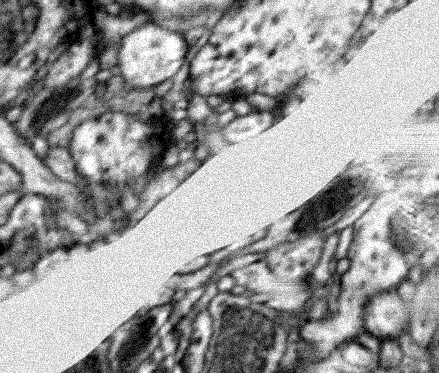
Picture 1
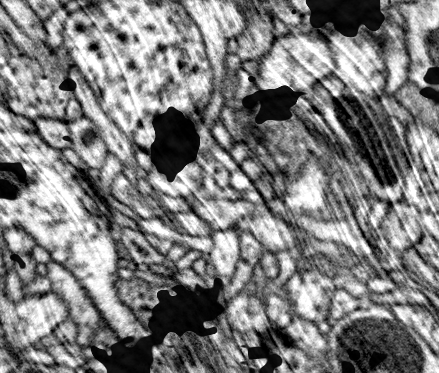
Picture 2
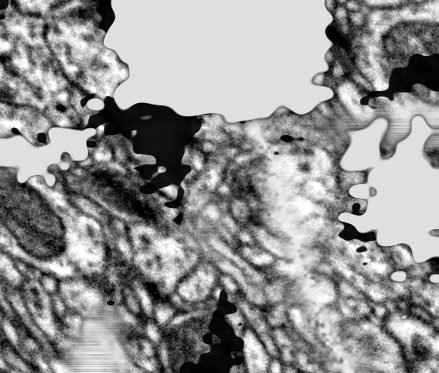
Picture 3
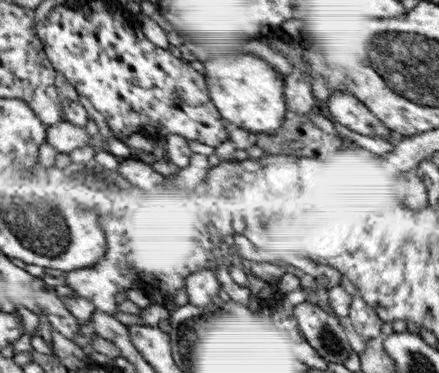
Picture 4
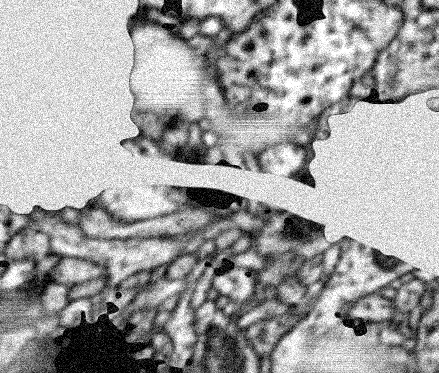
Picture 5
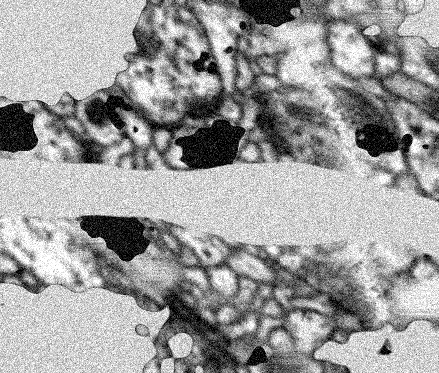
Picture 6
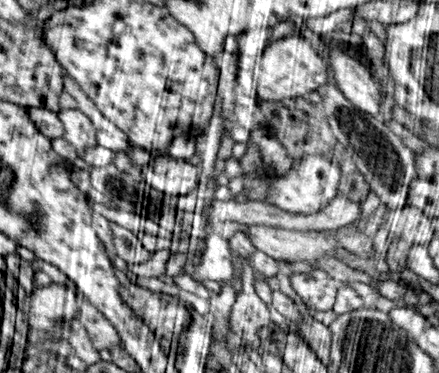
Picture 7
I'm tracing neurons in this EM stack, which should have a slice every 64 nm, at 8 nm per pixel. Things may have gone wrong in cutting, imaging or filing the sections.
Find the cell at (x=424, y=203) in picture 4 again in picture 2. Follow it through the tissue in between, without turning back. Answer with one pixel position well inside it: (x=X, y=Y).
(x=401, y=229)

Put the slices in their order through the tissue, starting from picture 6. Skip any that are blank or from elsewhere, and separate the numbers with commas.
6, 2, 7, 5, 1, 3, 4

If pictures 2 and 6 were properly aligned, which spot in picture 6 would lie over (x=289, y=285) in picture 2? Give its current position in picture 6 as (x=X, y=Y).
(x=290, y=319)

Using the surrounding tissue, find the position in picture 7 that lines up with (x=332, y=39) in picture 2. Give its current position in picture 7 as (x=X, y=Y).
(x=330, y=46)

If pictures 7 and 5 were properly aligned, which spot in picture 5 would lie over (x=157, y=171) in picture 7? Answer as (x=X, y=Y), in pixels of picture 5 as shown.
(x=290, y=155)

